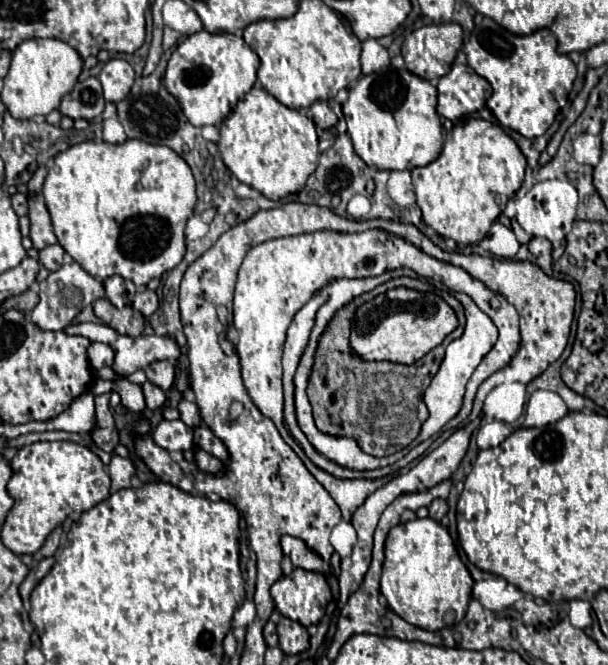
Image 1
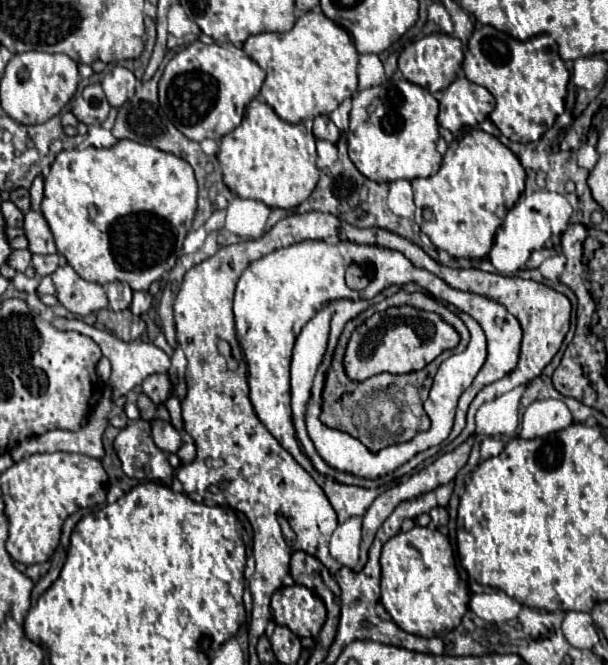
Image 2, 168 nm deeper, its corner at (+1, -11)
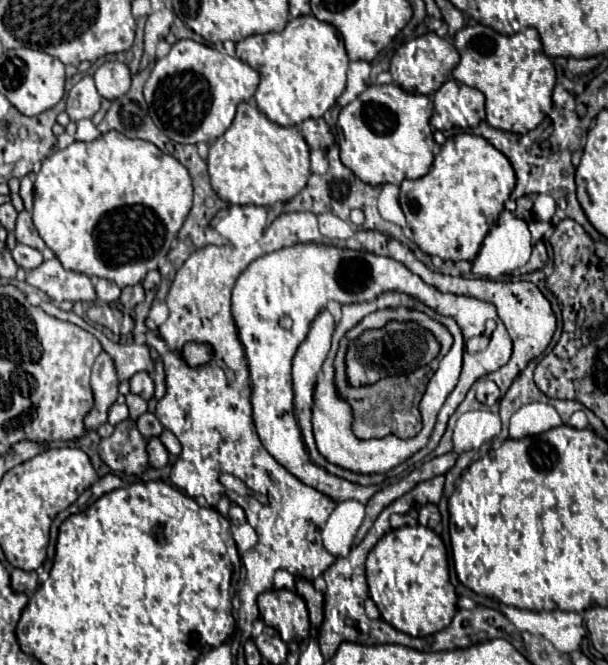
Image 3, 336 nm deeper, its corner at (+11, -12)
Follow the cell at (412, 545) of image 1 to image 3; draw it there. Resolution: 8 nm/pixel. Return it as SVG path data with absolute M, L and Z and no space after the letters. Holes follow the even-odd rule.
M402 526L380 538L368 554L366 578L382 618L404 634L432 636L446 628L456 614L456 592L448 580L446 546L426 526Z

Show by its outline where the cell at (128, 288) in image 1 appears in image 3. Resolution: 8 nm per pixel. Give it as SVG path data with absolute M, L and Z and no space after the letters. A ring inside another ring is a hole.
M100 278L98 284L96 284L96 294L98 294L98 298L102 302L108 302L110 304L110 302L116 302L120 298L120 288L114 282Z

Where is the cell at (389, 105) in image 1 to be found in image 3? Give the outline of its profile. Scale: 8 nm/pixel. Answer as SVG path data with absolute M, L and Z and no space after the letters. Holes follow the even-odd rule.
M396 84L368 86L354 102L340 110L336 138L340 160L366 184L396 184L406 178L422 178L432 168L434 136L430 126L432 102L428 96L404 92Z

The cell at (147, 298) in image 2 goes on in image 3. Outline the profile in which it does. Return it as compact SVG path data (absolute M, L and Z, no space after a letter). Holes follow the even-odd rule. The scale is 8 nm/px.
M142 284L126 286L126 288L122 290L120 304L122 304L126 310L132 310L132 308L136 308L136 304L140 304L142 300L144 300L144 288L142 288Z

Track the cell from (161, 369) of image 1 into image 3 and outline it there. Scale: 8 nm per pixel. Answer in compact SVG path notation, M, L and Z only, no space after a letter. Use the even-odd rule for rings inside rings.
M138 372L130 378L130 392L142 396L144 400L150 400L154 396L154 382L146 372Z

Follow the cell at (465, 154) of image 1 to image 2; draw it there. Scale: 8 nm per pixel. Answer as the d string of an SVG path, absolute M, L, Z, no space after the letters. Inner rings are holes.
M474 129L450 143L446 159L436 175L414 179L414 203L420 231L452 257L486 257L496 229L502 225L498 213L506 213L524 191L526 171L518 157L494 135Z

